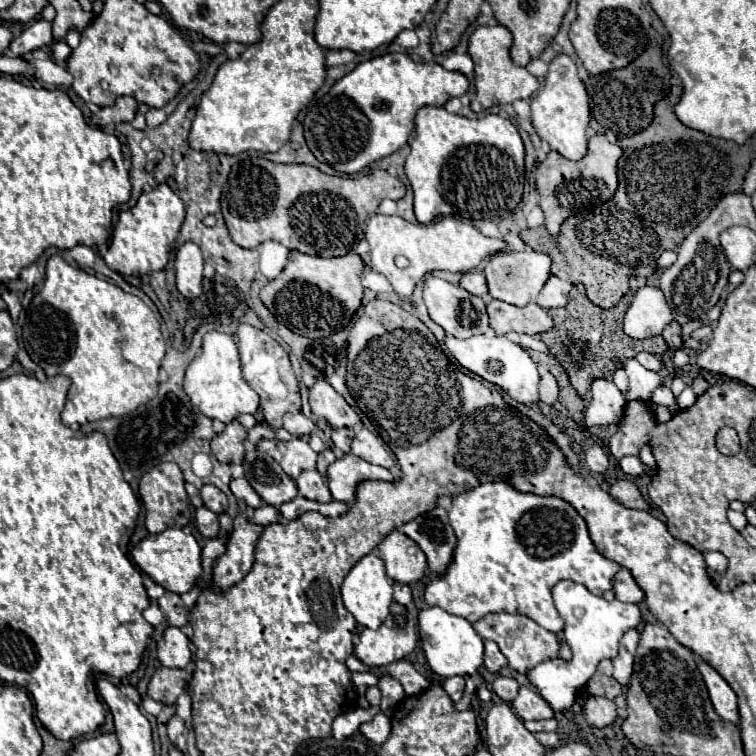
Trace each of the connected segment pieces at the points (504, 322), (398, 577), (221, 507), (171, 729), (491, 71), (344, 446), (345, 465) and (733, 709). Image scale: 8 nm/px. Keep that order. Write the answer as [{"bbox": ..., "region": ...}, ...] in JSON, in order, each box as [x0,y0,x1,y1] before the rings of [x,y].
[{"bbox":[486,299,552,335],"region":[[[492,299],[486,309],[490,315],[490,327],[498,335],[506,335],[508,331],[536,335],[552,329],[552,317],[536,303],[530,303],[526,307],[514,307],[504,301]]]},{"bbox":[378,531,428,585],"region":[[[392,531],[378,545],[378,551],[378,557],[384,561],[386,575],[396,583],[412,585],[420,581],[428,571],[424,551],[402,531]]]},{"bbox":[200,485,228,515],"region":[[[204,485],[204,487],[200,489],[200,497],[202,497],[202,501],[204,501],[204,507],[212,509],[212,511],[218,513],[218,515],[228,509],[228,499],[226,499],[226,495],[224,495],[218,487],[214,487],[214,485]]]},{"bbox":[168,715,188,753],"region":[[[174,715],[174,717],[168,721],[168,737],[170,737],[170,741],[172,741],[182,753],[186,753],[188,729],[186,729],[184,721],[182,721],[178,715]]]},{"bbox":[468,25,538,113],"region":[[[492,25],[492,27],[478,27],[470,35],[468,53],[474,61],[474,85],[476,85],[476,98],[471,101],[472,111],[479,113],[490,109],[494,105],[506,105],[514,103],[518,99],[532,97],[538,89],[538,79],[530,75],[524,67],[518,67],[510,59],[510,45],[512,45],[512,33],[504,25]]]},{"bbox":[332,427,354,453],"region":[[[344,427],[344,429],[334,429],[332,431],[332,445],[342,451],[342,453],[348,453],[350,451],[350,445],[352,445],[352,437],[354,437],[354,431]]]},{"bbox":[326,453,394,503],"region":[[[352,453],[336,459],[334,463],[330,463],[330,467],[326,469],[326,485],[332,493],[332,497],[336,501],[342,501],[342,503],[352,503],[354,501],[354,491],[356,491],[356,485],[360,481],[366,481],[366,479],[378,479],[378,481],[394,481],[392,473],[384,467],[378,467],[378,465],[372,465]]]},{"bbox":[698,663,738,725],"region":[[[700,663],[698,665],[702,677],[704,677],[704,683],[708,687],[708,693],[710,693],[710,701],[716,709],[716,713],[724,719],[724,721],[730,721],[734,725],[738,725],[738,707],[736,707],[736,693],[732,691],[732,687],[706,663]]]}]

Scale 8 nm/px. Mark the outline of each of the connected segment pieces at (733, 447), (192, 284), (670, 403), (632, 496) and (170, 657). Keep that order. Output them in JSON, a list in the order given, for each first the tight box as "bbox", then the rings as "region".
[{"bbox":[718,427,740,455],"region":[[[722,427],[718,431],[718,449],[724,455],[736,455],[740,451],[738,433],[732,427]]]},{"bbox":[176,241,202,299],"region":[[[186,241],[176,251],[176,285],[186,299],[196,299],[202,293],[202,251],[196,243]]]},{"bbox":[650,385,676,411],"region":[[[660,385],[652,391],[650,401],[656,405],[666,405],[670,411],[676,411],[676,397],[672,395],[672,391],[666,385]]]},{"bbox":[610,479,650,511],"region":[[[618,479],[616,483],[610,485],[610,495],[614,495],[620,503],[624,503],[626,507],[630,509],[644,509],[644,511],[650,511],[650,503],[642,497],[640,489],[632,483],[632,481],[626,481],[626,479]]]},{"bbox":[158,627,192,669],"region":[[[168,627],[158,641],[158,659],[164,667],[184,669],[192,661],[190,641],[178,627]]]}]

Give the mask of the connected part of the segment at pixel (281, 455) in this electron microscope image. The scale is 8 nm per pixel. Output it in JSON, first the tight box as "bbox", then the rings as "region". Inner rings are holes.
{"bbox":[256,437,318,479],"region":[[[292,437],[288,443],[276,439],[260,441],[256,449],[268,453],[292,479],[296,479],[304,469],[316,469],[318,453],[314,453],[308,441],[302,437]]]}

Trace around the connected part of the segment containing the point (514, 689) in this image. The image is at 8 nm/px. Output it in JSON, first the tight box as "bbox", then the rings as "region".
{"bbox":[492,675,518,703],"region":[[[498,675],[492,683],[492,689],[504,703],[512,703],[512,699],[518,693],[518,681],[514,677],[508,677],[508,675]]]}

